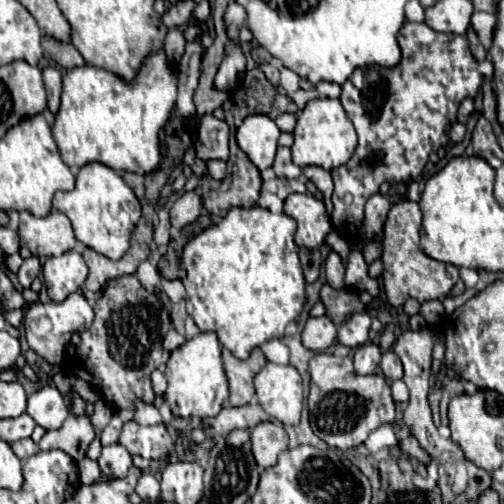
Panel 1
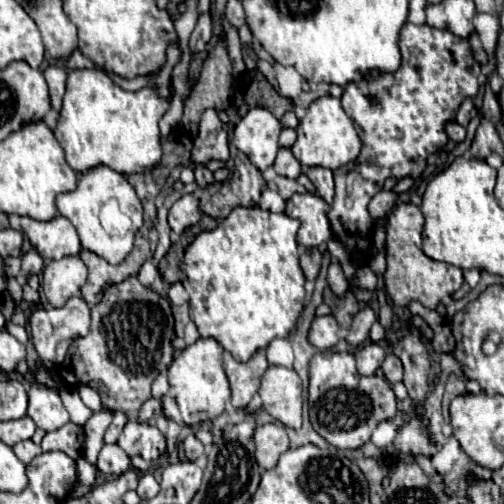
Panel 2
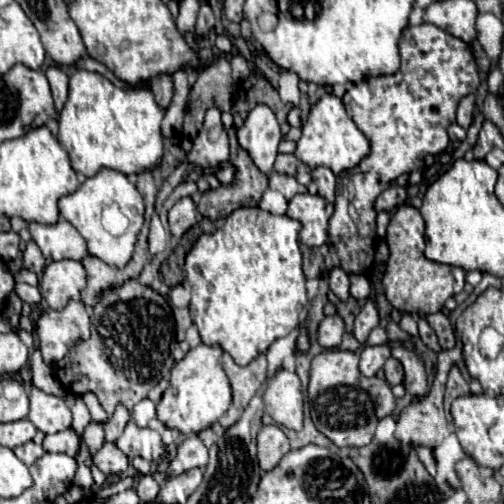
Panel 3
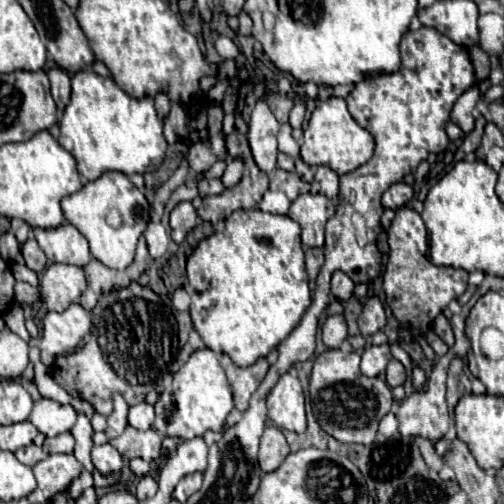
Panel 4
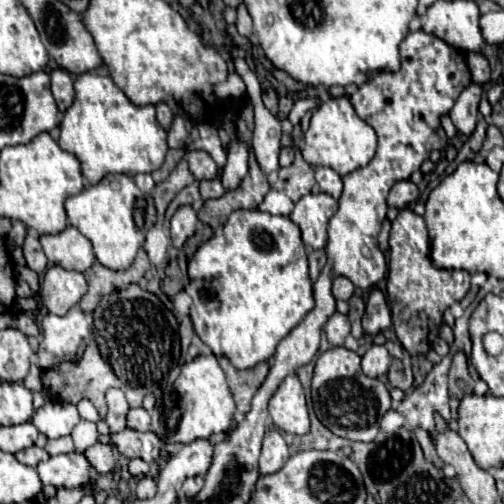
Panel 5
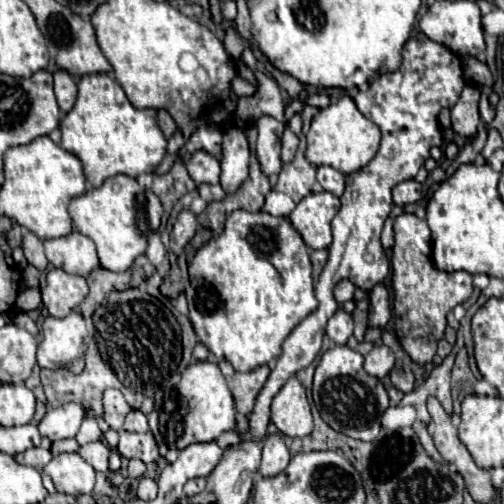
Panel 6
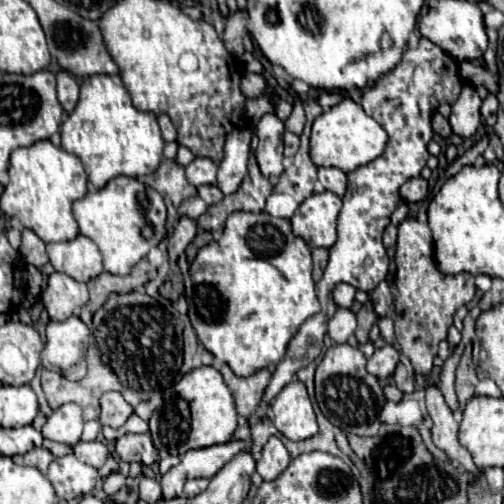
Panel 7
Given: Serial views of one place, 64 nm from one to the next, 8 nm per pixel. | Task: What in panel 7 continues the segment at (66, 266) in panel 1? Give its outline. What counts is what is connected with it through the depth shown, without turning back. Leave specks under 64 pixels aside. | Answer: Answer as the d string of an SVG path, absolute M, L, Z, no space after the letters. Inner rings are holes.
M52 272L40 298L52 320L66 320L68 316L78 314L88 302L88 288L84 282L78 282L64 272Z

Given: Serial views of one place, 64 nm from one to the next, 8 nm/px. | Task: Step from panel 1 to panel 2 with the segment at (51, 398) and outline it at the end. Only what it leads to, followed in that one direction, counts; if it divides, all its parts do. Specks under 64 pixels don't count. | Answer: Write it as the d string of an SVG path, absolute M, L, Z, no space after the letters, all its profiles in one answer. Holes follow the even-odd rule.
M32 386L28 392L28 416L34 424L46 432L62 428L70 416L62 406L62 400L56 390L46 386Z

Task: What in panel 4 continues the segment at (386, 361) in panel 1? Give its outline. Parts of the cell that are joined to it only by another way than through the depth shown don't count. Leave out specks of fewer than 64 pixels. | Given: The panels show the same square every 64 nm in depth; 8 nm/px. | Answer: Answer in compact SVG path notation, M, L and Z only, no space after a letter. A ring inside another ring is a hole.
M390 360L388 368L386 368L386 382L394 388L394 386L402 386L408 380L408 372L406 368L398 362L398 360Z

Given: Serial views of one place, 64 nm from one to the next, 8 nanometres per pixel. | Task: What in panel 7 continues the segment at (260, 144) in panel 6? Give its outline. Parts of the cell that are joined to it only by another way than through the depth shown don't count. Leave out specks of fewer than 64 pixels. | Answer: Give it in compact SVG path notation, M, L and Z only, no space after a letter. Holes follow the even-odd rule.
M266 114L256 124L256 134L260 138L258 148L256 148L256 160L258 160L260 172L264 176L272 176L272 174L280 176L280 172L284 170L282 166L284 122L274 114Z

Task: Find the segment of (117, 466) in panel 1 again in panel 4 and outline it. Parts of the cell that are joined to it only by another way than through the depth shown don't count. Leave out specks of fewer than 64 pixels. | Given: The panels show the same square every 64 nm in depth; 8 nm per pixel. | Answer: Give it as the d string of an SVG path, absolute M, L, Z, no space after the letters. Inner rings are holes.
M112 444L94 446L92 448L92 462L94 462L96 470L100 470L102 474L120 472L124 468L124 458Z

